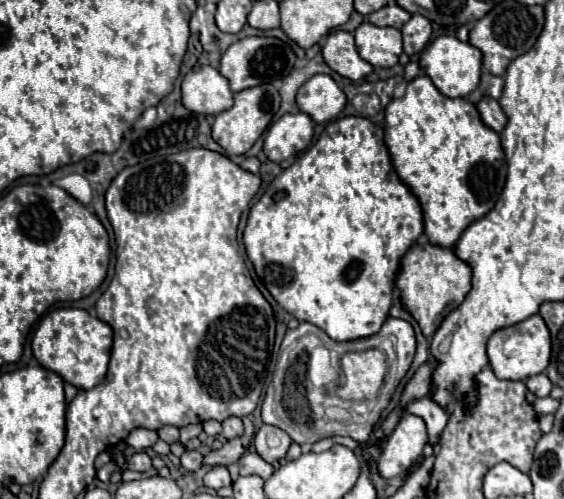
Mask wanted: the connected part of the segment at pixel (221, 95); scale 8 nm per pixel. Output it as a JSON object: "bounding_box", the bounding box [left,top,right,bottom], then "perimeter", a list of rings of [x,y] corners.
{"bounding_box":[182,66,232,116],"perimeter":[[[196,66],[182,82],[182,102],[192,112],[216,116],[232,106],[232,90],[216,68]]]}

